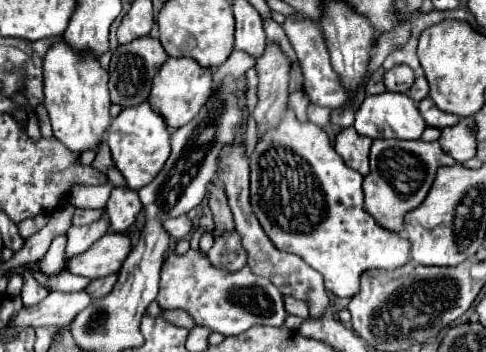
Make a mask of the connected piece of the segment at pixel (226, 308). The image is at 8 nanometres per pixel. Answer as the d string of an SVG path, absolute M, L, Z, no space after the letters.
M187 250L185 254L177 252L167 254L161 266L161 288L157 304L163 310L183 308L193 316L197 326L205 326L223 336L243 334L253 324L283 326L287 318L287 312L283 308L283 296L271 280L253 274L249 266L233 274L229 274L229 270L215 268L211 266L203 250Z

